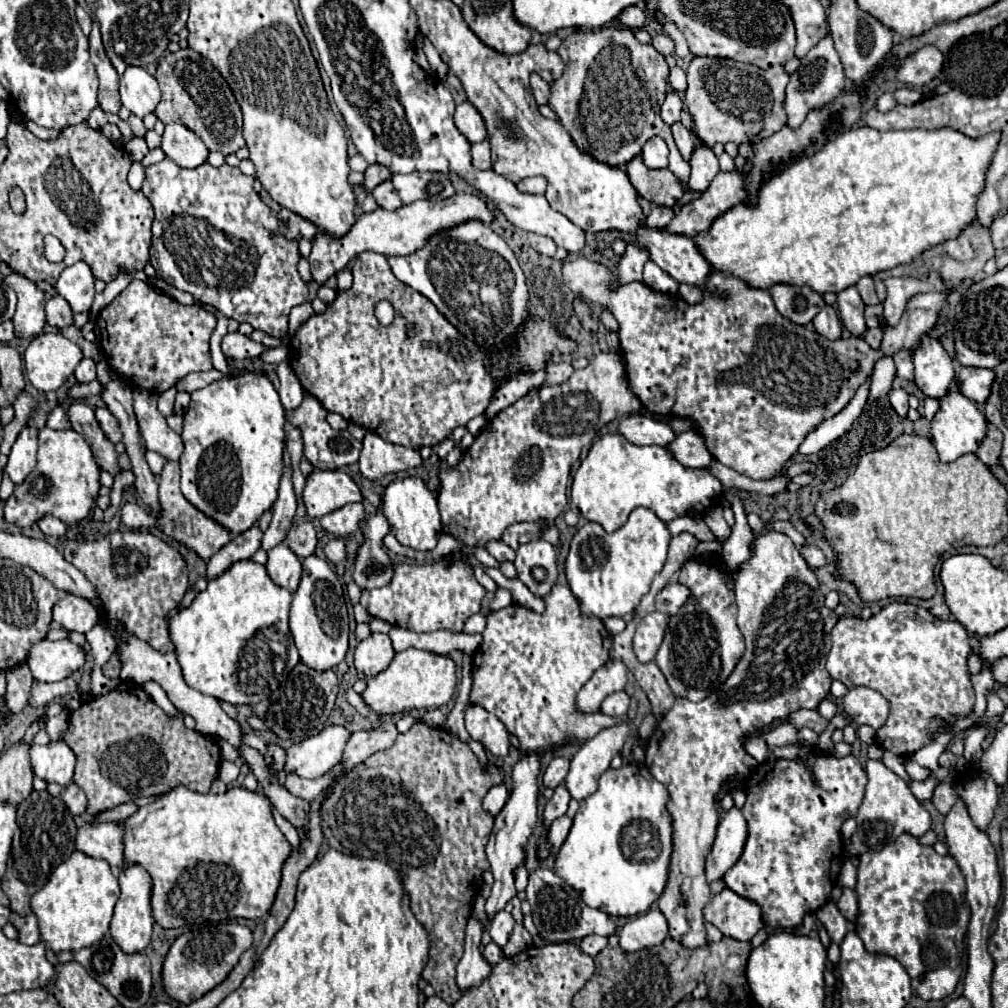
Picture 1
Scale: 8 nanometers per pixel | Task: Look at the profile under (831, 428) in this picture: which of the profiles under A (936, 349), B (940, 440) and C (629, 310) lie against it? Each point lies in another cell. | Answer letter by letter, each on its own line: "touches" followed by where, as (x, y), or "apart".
A: apart
B: apart
C: touches (830, 416)

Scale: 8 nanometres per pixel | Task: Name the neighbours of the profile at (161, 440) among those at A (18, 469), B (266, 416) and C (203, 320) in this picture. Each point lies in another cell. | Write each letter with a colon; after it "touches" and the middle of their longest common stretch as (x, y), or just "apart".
A: apart
B: touches (183, 447)
C: touches (146, 390)

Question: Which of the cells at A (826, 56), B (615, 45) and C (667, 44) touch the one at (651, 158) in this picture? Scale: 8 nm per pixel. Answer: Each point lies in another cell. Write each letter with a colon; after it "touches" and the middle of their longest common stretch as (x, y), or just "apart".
A: apart
B: touches (666, 144)
C: apart

